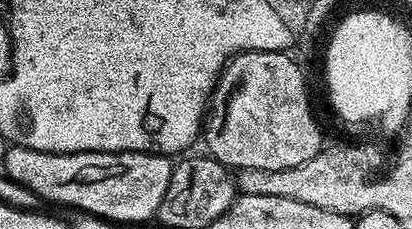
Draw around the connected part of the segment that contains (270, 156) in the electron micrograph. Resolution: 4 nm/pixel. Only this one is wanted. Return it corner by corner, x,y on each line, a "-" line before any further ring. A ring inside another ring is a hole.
250,51
237,59
230,71
240,80
212,139
211,158
229,169
294,169
294,165
310,161
326,140
320,136
320,127
312,116
303,69
284,51

